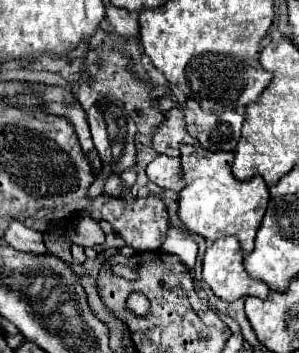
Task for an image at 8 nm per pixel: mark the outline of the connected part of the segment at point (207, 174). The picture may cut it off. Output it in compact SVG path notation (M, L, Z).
M184 145L180 159L182 159L182 171L184 171L186 187L180 191L180 197L178 197L178 217L184 223L184 229L190 235L202 235L208 241L216 241L220 237L234 235L234 237L238 237L242 251L244 253L252 253L256 231L262 225L268 201L270 201L268 185L264 183L264 179L262 177L254 177L250 181L234 179L232 171L230 171L230 167L232 167L232 153L224 153L224 151L210 153L210 151L204 151L202 147Z

